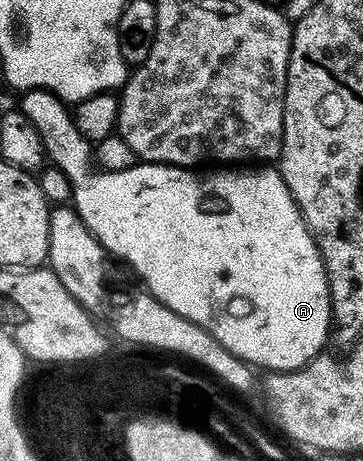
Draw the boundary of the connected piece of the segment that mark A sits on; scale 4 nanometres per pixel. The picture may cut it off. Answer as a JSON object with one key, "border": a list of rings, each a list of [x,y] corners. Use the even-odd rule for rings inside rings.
{"border":[[[25,90],[21,102],[18,102],[19,109],[36,128],[42,136],[44,152],[49,163],[52,162],[58,169],[64,170],[68,182],[72,185],[71,205],[80,214],[80,219],[86,224],[86,228],[92,230],[92,235],[101,242],[109,255],[124,254],[124,258],[136,269],[136,274],[144,278],[143,285],[155,298],[166,308],[181,314],[186,320],[198,324],[211,332],[231,354],[238,356],[243,362],[253,367],[265,366],[268,372],[291,372],[303,370],[313,358],[321,353],[324,341],[329,341],[330,327],[332,325],[332,296],[328,292],[328,274],[324,271],[324,261],[316,247],[316,242],[309,232],[300,210],[296,207],[296,201],[286,188],[284,177],[276,168],[216,168],[213,174],[200,174],[204,172],[193,172],[191,169],[182,166],[159,166],[156,162],[137,164],[124,171],[110,171],[101,169],[100,174],[92,171],[94,167],[94,154],[90,149],[80,154],[82,137],[79,128],[76,126],[75,117],[70,113],[66,103],[54,96],[49,90]]]}

